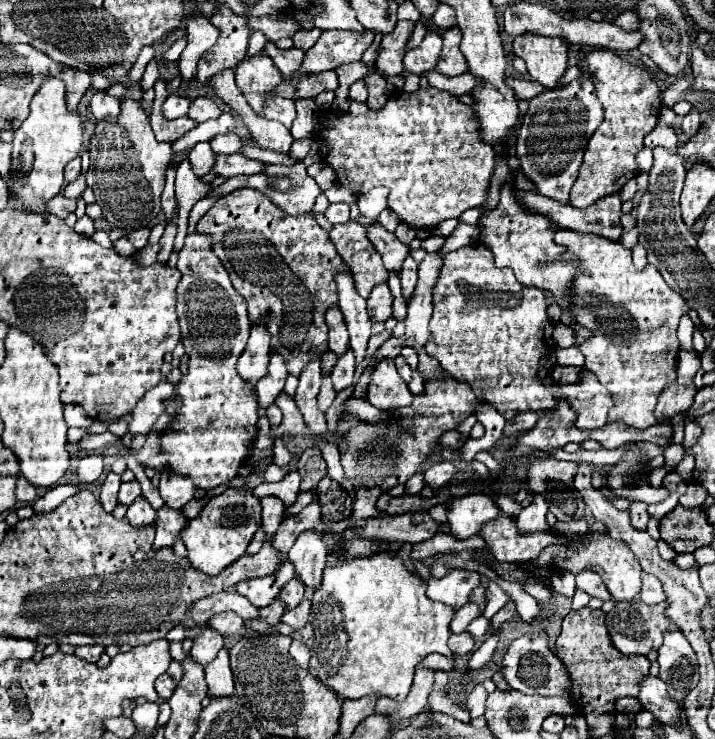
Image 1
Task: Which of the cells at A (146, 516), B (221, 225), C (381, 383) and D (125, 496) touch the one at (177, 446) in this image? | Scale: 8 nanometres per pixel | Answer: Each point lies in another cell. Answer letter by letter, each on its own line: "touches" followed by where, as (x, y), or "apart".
A: apart
B: touches (228, 273)
C: apart
D: apart

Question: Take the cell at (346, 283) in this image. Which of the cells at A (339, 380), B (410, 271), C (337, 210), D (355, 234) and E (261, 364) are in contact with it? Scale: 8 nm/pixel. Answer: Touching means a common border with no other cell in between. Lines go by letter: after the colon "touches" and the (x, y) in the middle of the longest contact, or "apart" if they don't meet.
A: touches (354, 356)
B: apart
C: apart
D: touches (354, 285)
E: apart

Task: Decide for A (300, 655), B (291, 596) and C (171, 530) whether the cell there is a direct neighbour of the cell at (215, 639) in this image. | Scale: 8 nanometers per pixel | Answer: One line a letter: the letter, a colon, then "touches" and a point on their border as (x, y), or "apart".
A: apart
B: apart
C: apart

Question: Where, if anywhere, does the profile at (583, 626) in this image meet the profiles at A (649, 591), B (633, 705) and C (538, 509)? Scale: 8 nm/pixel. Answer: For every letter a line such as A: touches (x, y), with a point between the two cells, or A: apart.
A: apart
B: touches (622, 697)
C: apart

